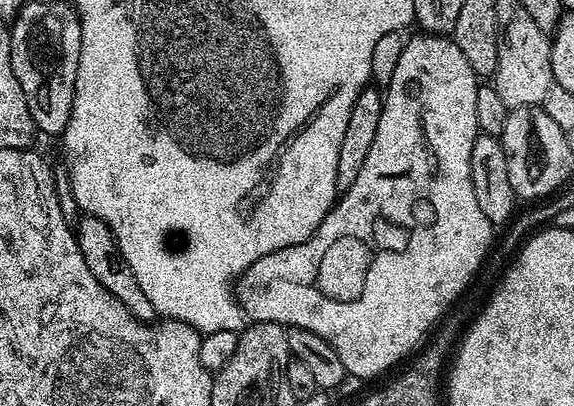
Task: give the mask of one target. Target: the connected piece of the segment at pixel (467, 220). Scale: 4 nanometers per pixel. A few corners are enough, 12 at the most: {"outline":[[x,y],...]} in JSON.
{"outline":[[417,32],[356,184],[236,279],[347,375],[409,359],[496,234],[480,79]]}

